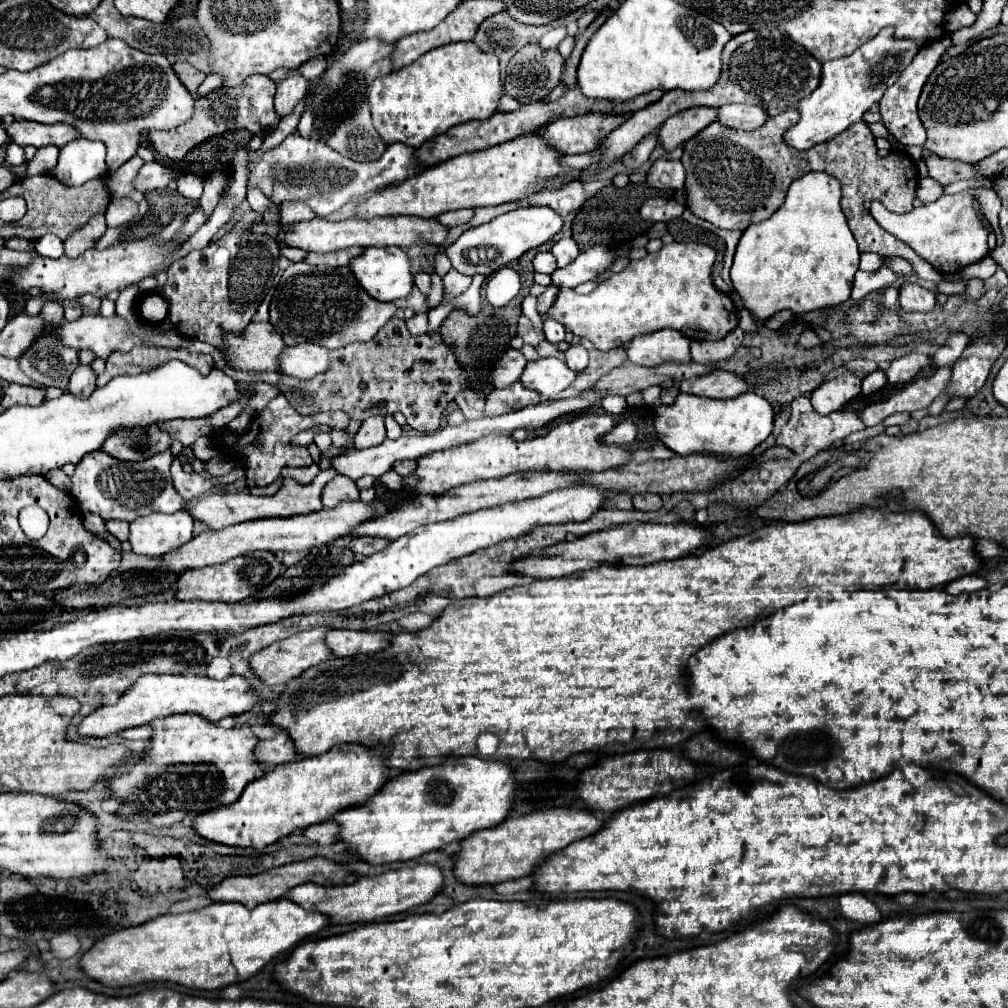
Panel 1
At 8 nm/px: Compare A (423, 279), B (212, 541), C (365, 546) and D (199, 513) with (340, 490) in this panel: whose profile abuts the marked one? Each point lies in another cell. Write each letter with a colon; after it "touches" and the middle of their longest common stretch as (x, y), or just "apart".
A: apart
B: touches (341, 502)
C: apart
D: touches (324, 487)

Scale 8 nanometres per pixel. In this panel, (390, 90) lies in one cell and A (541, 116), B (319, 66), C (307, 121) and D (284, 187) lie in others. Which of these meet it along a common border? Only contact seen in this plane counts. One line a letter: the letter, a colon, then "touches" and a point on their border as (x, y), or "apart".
A: touches (457, 125)
B: apart
C: apart
D: touches (404, 143)

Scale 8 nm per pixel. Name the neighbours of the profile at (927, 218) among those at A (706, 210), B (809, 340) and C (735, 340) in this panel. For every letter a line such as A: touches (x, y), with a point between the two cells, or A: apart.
A: touches (905, 243)
B: apart
C: apart

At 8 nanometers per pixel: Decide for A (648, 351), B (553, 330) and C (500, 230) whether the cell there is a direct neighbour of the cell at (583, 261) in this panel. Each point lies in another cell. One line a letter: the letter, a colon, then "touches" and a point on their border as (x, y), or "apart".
A: apart
B: apart
C: apart

